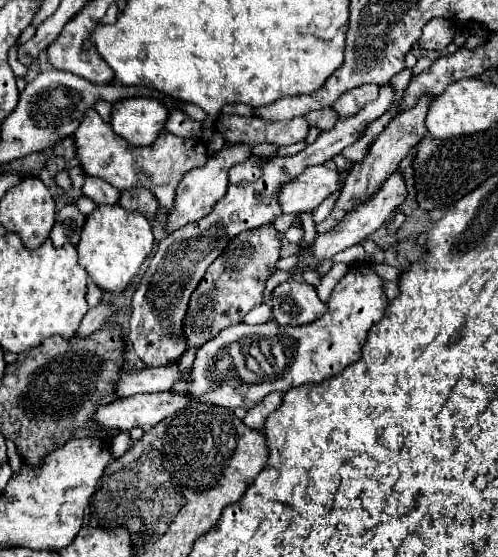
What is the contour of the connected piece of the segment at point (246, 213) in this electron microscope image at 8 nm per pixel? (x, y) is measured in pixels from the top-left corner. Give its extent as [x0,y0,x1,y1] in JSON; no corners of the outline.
[130,85,394,367]

